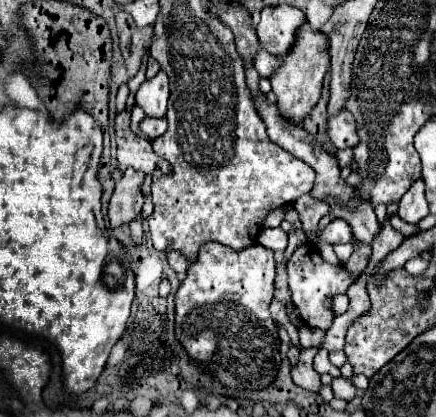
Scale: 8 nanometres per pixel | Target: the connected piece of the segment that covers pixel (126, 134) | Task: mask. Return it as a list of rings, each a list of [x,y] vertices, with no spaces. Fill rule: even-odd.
[[[134,93],[128,97],[128,107],[126,113],[120,113],[116,117],[116,143],[118,143],[118,169],[124,173],[126,169],[136,169],[142,173],[154,173],[156,167],[160,167],[164,173],[170,173],[170,165],[158,157],[152,151],[152,145],[148,139],[138,137],[130,129],[130,109],[134,105]]]

